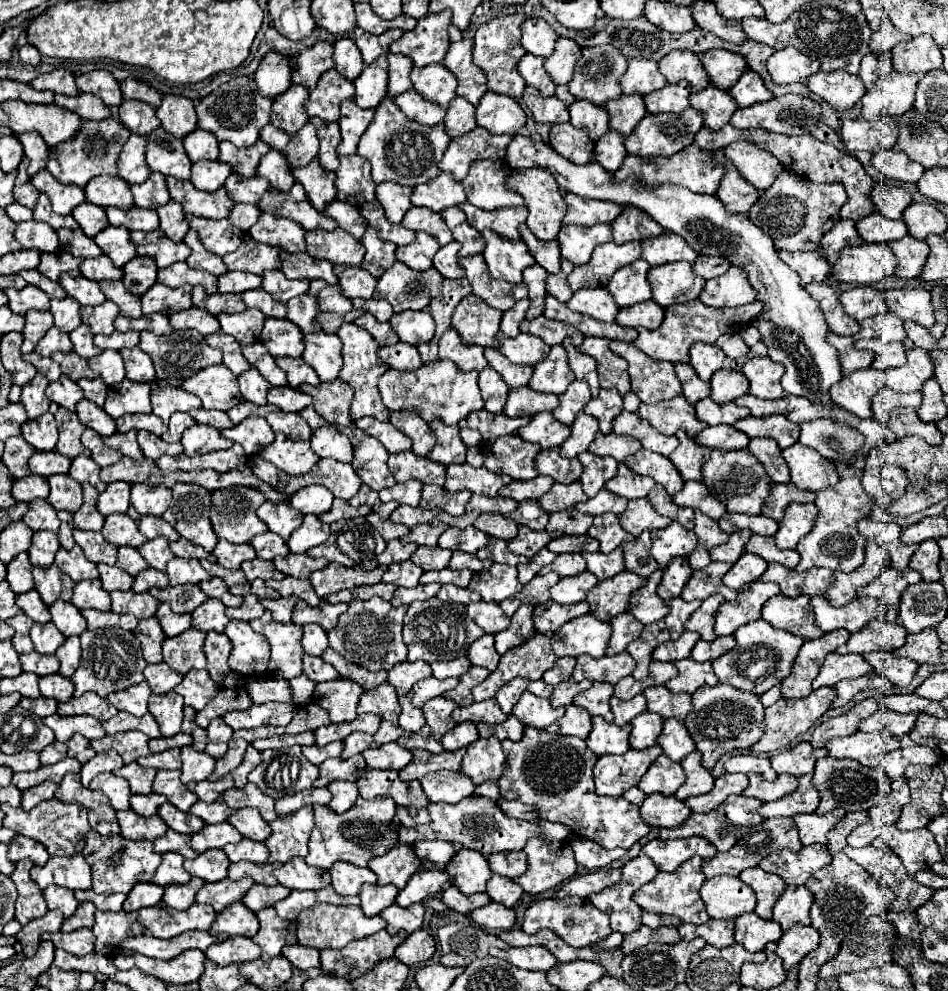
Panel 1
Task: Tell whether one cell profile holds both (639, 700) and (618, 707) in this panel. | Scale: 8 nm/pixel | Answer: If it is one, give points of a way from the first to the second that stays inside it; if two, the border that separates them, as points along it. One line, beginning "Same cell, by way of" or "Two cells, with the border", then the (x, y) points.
Same cell, by way of (631, 710)

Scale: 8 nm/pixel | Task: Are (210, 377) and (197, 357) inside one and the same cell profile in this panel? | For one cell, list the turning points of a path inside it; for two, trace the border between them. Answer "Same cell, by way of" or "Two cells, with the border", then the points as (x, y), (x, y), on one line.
Two cells, with the border (181, 387), (185, 380), (194, 376), (197, 372), (209, 366), (223, 363)

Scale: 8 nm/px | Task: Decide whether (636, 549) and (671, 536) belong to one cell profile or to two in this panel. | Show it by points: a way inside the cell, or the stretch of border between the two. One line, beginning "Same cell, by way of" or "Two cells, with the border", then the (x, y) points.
Two cells, with the border (650, 531), (650, 537), (652, 540), (651, 554), (653, 555), (653, 558), (655, 558), (655, 560), (657, 561), (659, 569)

